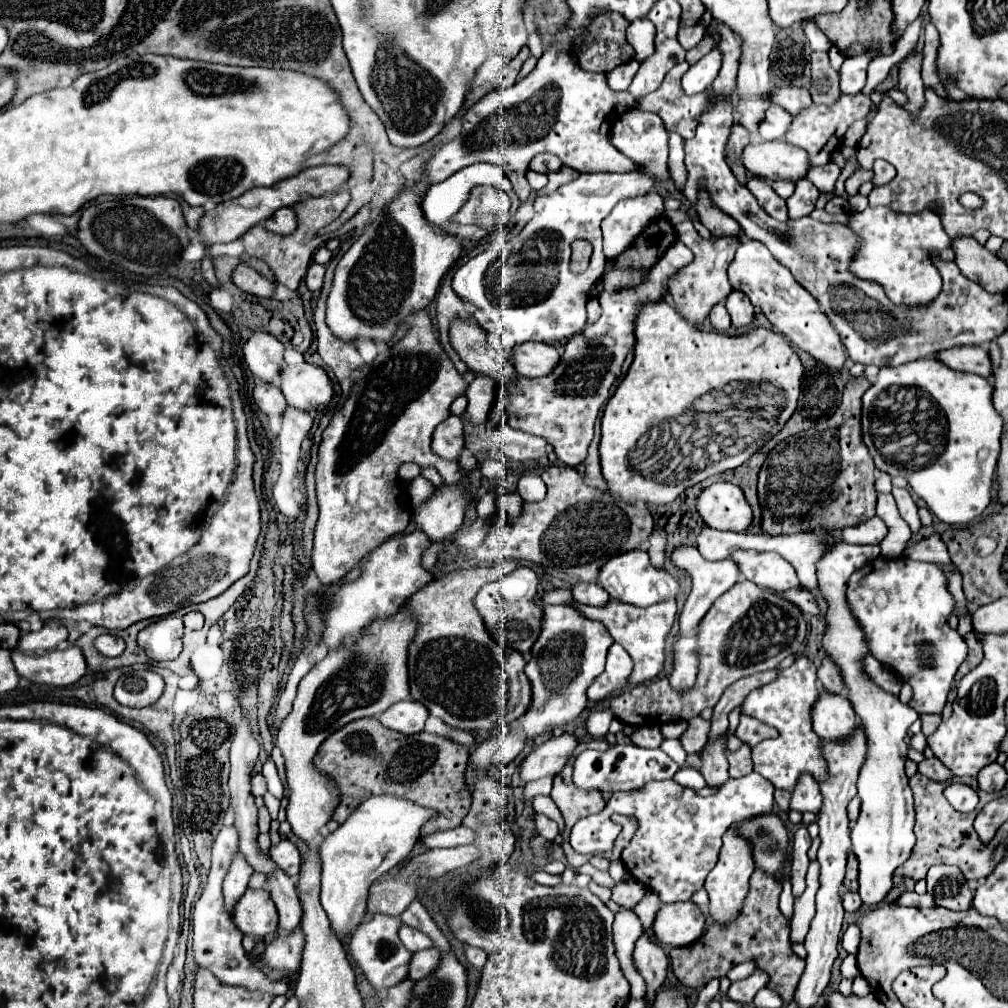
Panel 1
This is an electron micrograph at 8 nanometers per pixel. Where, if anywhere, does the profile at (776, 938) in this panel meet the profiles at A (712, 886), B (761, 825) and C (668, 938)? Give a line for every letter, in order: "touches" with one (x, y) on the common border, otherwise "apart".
A: touches (741, 906)
B: touches (768, 874)
C: touches (691, 942)

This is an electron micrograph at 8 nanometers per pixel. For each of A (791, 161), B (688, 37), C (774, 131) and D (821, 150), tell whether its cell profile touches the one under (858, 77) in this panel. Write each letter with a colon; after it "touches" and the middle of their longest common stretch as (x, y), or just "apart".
A: apart
B: apart
C: apart
D: touches (851, 94)

